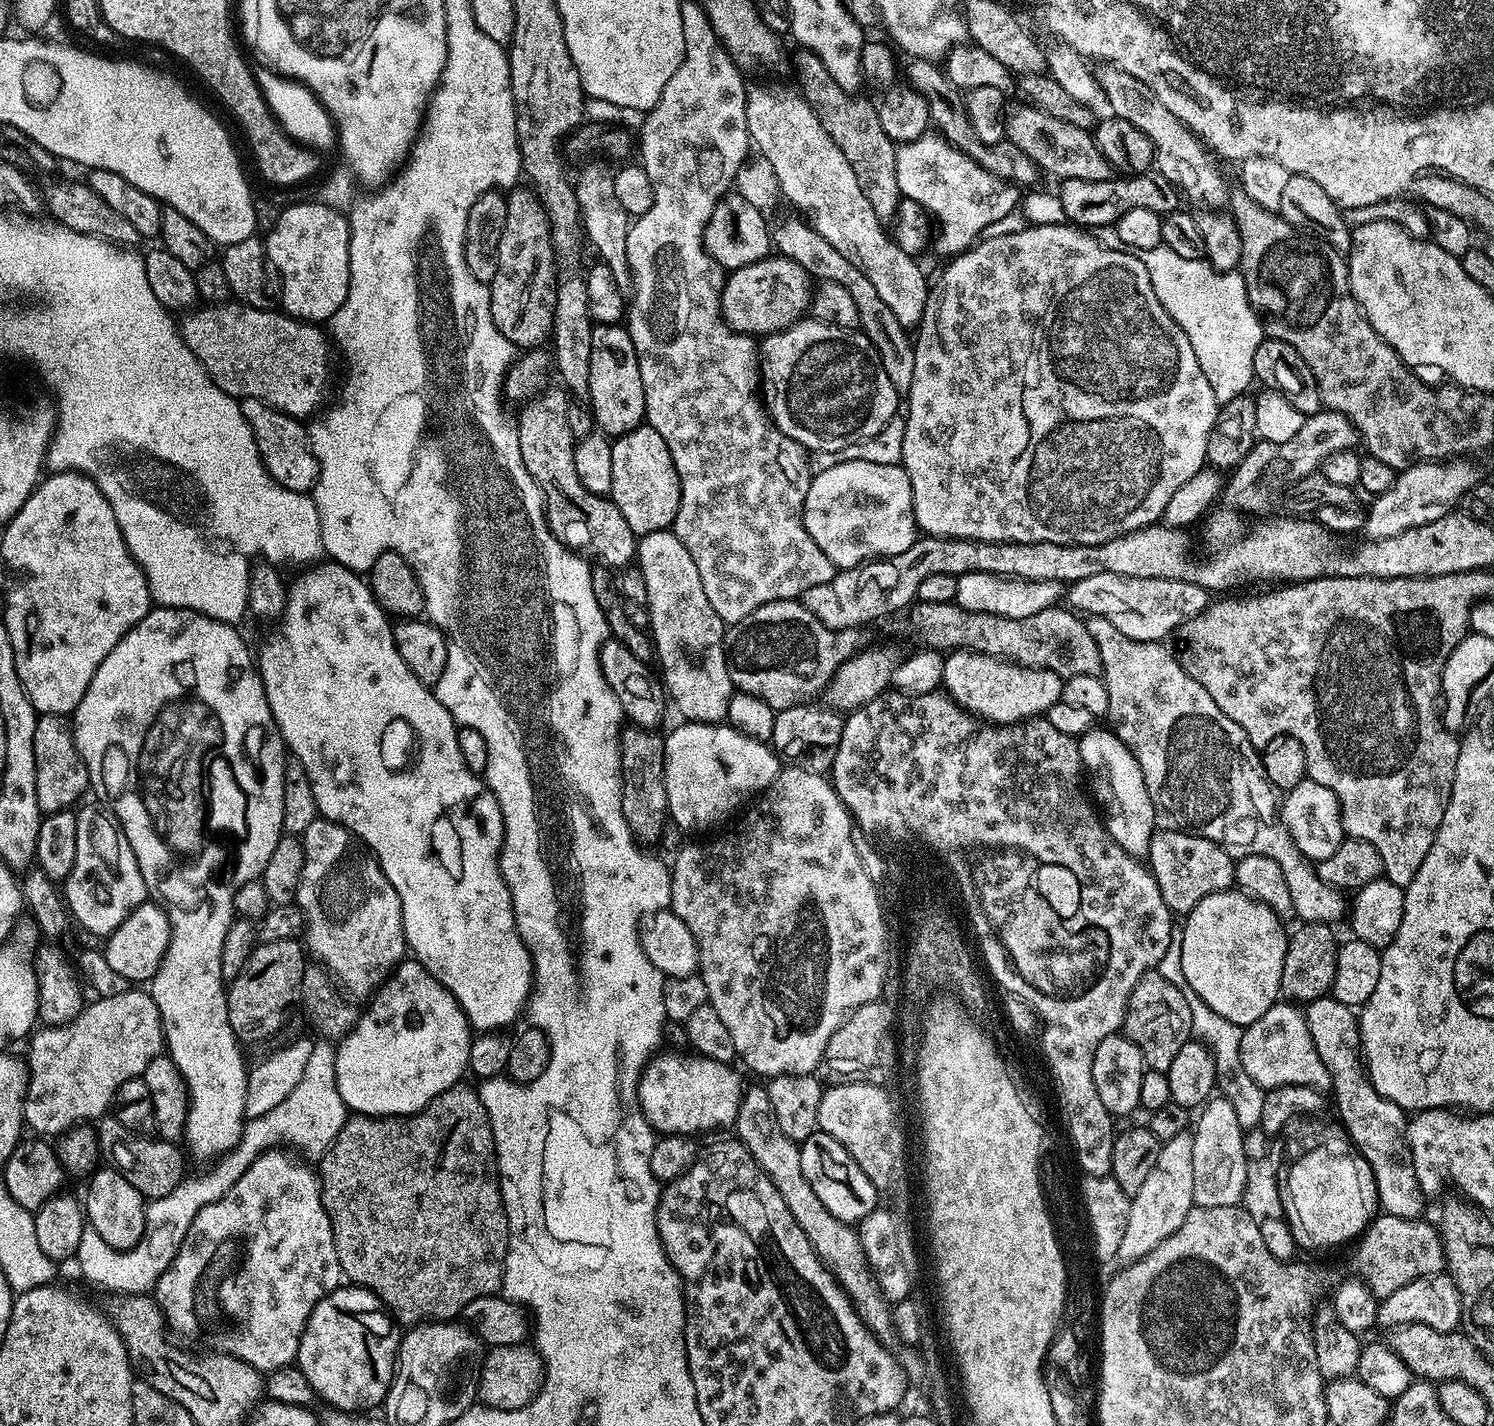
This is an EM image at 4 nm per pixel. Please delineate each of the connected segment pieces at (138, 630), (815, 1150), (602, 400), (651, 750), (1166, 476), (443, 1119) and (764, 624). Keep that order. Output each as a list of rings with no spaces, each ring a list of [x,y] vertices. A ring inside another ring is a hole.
[[[153,607],[142,619],[138,621],[133,628],[130,629],[118,642],[118,646],[114,646],[114,650],[110,650],[110,654],[106,654],[106,658],[102,658],[102,666],[98,666],[98,670],[94,674],[94,678],[90,678],[90,686],[86,690],[86,694],[82,694],[82,702],[78,702],[76,711],[71,713],[70,723],[72,726],[72,737],[76,740],[78,750],[82,754],[82,758],[86,762],[86,770],[88,771],[88,782],[91,791],[96,791],[96,796],[106,805],[107,811],[111,813],[120,831],[124,837],[130,842],[130,850],[134,850],[134,858],[138,862],[138,870],[142,874],[142,878],[148,887],[148,895],[155,903],[163,907],[164,912],[168,916],[168,949],[164,955],[164,960],[160,963],[159,970],[150,981],[150,993],[158,1006],[158,1012],[161,1018],[161,1024],[164,1027],[164,1040],[166,1043],[167,1055],[172,1057],[173,1062],[178,1066],[178,1070],[184,1078],[184,1084],[188,1087],[188,1126],[186,1129],[186,1144],[192,1147],[192,1152],[196,1156],[212,1156],[219,1158],[225,1153],[232,1151],[232,1147],[240,1139],[240,1133],[244,1128],[245,1115],[244,1107],[246,1106],[246,1082],[248,1081],[249,1069],[244,1068],[244,1056],[240,1053],[241,1045],[235,1036],[232,1035],[232,1028],[228,1023],[228,997],[226,995],[226,981],[222,974],[222,944],[226,938],[226,934],[232,926],[234,919],[234,905],[236,902],[236,892],[242,890],[242,886],[259,881],[264,874],[266,862],[270,862],[270,854],[274,854],[274,846],[278,846],[280,837],[284,832],[284,823],[282,822],[282,786],[284,785],[284,765],[286,763],[286,745],[284,739],[280,737],[280,732],[276,728],[276,721],[272,719],[272,711],[270,710],[270,702],[266,698],[266,690],[264,683],[260,677],[260,669],[257,661],[254,659],[254,652],[248,649],[248,644],[242,637],[236,633],[237,629],[230,624],[223,624],[214,618],[210,618],[201,612],[195,612],[189,608],[162,608]],[[216,1024],[221,1024],[220,1032],[224,1036],[216,1036]]]
[[[817,1130],[811,1138],[800,1144],[800,1157],[802,1158],[802,1174],[806,1174],[806,1182],[810,1182],[810,1190],[818,1194],[822,1206],[834,1214],[842,1222],[856,1226],[865,1220],[869,1214],[878,1207],[878,1189],[866,1178],[866,1174],[850,1158],[850,1154],[834,1138],[825,1132]]]
[[[596,324],[592,329],[590,346],[590,382],[587,399],[592,399],[592,416],[596,419],[595,427],[609,438],[624,436],[645,423],[646,394],[642,390],[642,370],[638,370],[638,354],[630,338],[627,327],[620,324]]]
[[[625,727],[622,732],[620,770],[624,774],[622,814],[630,826],[633,838],[641,845],[659,845],[664,825],[670,820],[664,777],[664,736],[646,728]]]
[[[1059,222],[1059,223],[1057,223],[1057,224],[1032,224],[1032,225],[1031,225],[1031,226],[1025,226],[1025,227],[1026,227],[1026,228],[1020,228],[1020,229],[1018,229],[1018,230],[1017,230],[1017,232],[1004,232],[1004,233],[1002,233],[1002,234],[1001,234],[1001,236],[992,236],[992,235],[989,235],[989,236],[988,236],[988,237],[987,237],[987,238],[984,238],[984,239],[981,239],[981,240],[980,240],[980,241],[979,241],[979,243],[977,243],[977,244],[976,244],[976,245],[975,245],[975,246],[973,246],[973,247],[971,247],[971,248],[969,248],[969,249],[968,249],[968,251],[967,251],[967,252],[962,252],[962,253],[959,253],[959,254],[957,254],[957,255],[955,255],[955,256],[953,256],[953,257],[951,257],[951,259],[949,259],[949,260],[948,260],[948,261],[947,261],[947,263],[945,263],[945,264],[948,264],[948,265],[946,265],[946,266],[945,266],[945,268],[944,268],[944,273],[942,273],[942,274],[941,274],[941,276],[940,276],[940,284],[936,284],[936,283],[933,283],[933,284],[932,284],[932,285],[931,285],[931,288],[930,288],[930,291],[929,291],[929,293],[928,293],[928,301],[927,301],[927,302],[926,302],[926,310],[925,310],[925,311],[924,311],[924,317],[922,317],[922,318],[921,318],[921,319],[920,319],[920,323],[919,323],[919,325],[918,325],[918,333],[919,333],[919,332],[920,332],[920,337],[918,337],[918,338],[917,338],[917,337],[915,337],[915,340],[914,340],[914,382],[910,382],[910,390],[909,390],[909,391],[908,391],[908,392],[907,392],[907,393],[906,393],[906,400],[908,400],[908,421],[906,421],[906,422],[904,422],[904,421],[903,421],[903,424],[902,424],[902,427],[903,427],[903,430],[904,430],[904,441],[903,441],[903,442],[902,442],[902,446],[901,446],[901,447],[900,447],[900,450],[899,450],[899,453],[898,453],[898,456],[899,456],[899,459],[900,459],[900,460],[901,460],[901,461],[902,461],[902,463],[903,463],[903,465],[904,465],[904,469],[905,469],[905,470],[906,470],[906,474],[907,474],[907,475],[908,475],[908,477],[909,477],[909,478],[910,478],[910,484],[911,484],[911,486],[912,486],[912,505],[913,505],[913,512],[914,512],[914,513],[915,513],[915,515],[916,515],[916,517],[917,517],[917,527],[918,527],[918,528],[919,528],[919,529],[920,529],[920,530],[921,530],[921,531],[922,531],[922,532],[923,532],[923,533],[926,533],[926,534],[927,534],[927,535],[929,535],[929,536],[950,536],[950,537],[952,537],[952,539],[953,539],[953,540],[985,540],[985,541],[986,541],[986,542],[1026,542],[1026,543],[1027,543],[1027,544],[1037,544],[1037,543],[1038,543],[1038,542],[1058,542],[1058,543],[1059,543],[1059,544],[1101,544],[1101,543],[1102,543],[1102,542],[1110,542],[1110,538],[1114,538],[1114,537],[1115,537],[1115,536],[1121,536],[1121,535],[1122,535],[1122,534],[1126,534],[1126,533],[1127,533],[1127,532],[1133,532],[1133,531],[1134,531],[1134,530],[1138,530],[1138,529],[1139,529],[1139,528],[1145,528],[1145,527],[1146,527],[1146,525],[1147,525],[1147,524],[1155,524],[1155,523],[1157,523],[1157,521],[1159,521],[1159,520],[1160,520],[1160,519],[1161,519],[1161,517],[1163,517],[1163,515],[1164,515],[1164,511],[1165,511],[1165,510],[1166,510],[1166,502],[1170,502],[1170,498],[1174,498],[1174,493],[1175,493],[1175,492],[1176,492],[1176,491],[1178,491],[1178,489],[1179,489],[1179,488],[1180,488],[1180,487],[1182,487],[1182,486],[1183,486],[1183,484],[1185,484],[1185,482],[1190,482],[1190,478],[1194,478],[1194,474],[1198,474],[1198,473],[1199,473],[1199,472],[1200,472],[1200,470],[1201,470],[1201,468],[1203,468],[1203,467],[1205,467],[1205,464],[1206,464],[1206,461],[1207,461],[1207,459],[1208,459],[1208,455],[1207,455],[1207,454],[1206,454],[1206,446],[1207,446],[1207,445],[1208,445],[1208,439],[1209,439],[1209,438],[1210,438],[1210,430],[1214,430],[1214,422],[1215,422],[1215,421],[1216,421],[1216,415],[1218,415],[1218,413],[1220,413],[1220,405],[1219,405],[1219,404],[1217,404],[1217,402],[1216,402],[1216,399],[1215,399],[1215,398],[1214,398],[1214,390],[1210,390],[1210,382],[1206,382],[1206,374],[1202,374],[1202,366],[1198,366],[1198,358],[1194,358],[1194,346],[1190,346],[1190,338],[1186,338],[1186,334],[1185,334],[1185,333],[1184,333],[1184,331],[1183,331],[1183,330],[1182,330],[1182,326],[1178,326],[1178,322],[1174,322],[1174,318],[1170,318],[1170,314],[1166,314],[1166,310],[1165,310],[1165,309],[1164,309],[1164,307],[1163,307],[1163,306],[1162,306],[1162,302],[1158,302],[1158,294],[1154,294],[1154,282],[1150,282],[1150,274],[1146,274],[1146,266],[1145,266],[1145,265],[1144,265],[1144,262],[1143,262],[1143,259],[1141,259],[1141,257],[1140,257],[1140,256],[1139,256],[1139,255],[1137,255],[1137,253],[1136,253],[1136,252],[1135,252],[1135,251],[1132,251],[1132,250],[1125,250],[1125,249],[1124,249],[1124,248],[1123,248],[1123,247],[1120,247],[1120,246],[1117,246],[1117,247],[1112,247],[1112,248],[1105,248],[1105,247],[1104,247],[1104,245],[1103,245],[1103,244],[1102,244],[1102,243],[1101,243],[1101,241],[1100,241],[1100,240],[1099,240],[1099,239],[1097,239],[1097,237],[1096,237],[1096,236],[1095,236],[1095,235],[1092,235],[1092,234],[1089,234],[1089,233],[1088,233],[1088,232],[1087,232],[1087,231],[1084,231],[1084,230],[1081,230],[1081,229],[1080,229],[1080,228],[1079,228],[1079,227],[1076,227],[1076,226],[1073,226],[1073,225],[1072,225],[1072,224],[1071,224],[1071,223],[1068,223],[1068,222]]]
[[[467,1082],[455,1084],[450,1090],[438,1094],[438,1098],[430,1101],[421,1112],[414,1112],[411,1116],[349,1115],[332,1145],[319,1158],[318,1165],[320,1165],[320,1168],[318,1167],[320,1197],[330,1218],[330,1226],[334,1230],[334,1246],[341,1273],[347,1279],[349,1276],[352,1279],[349,1281],[355,1287],[367,1288],[369,1292],[373,1292],[385,1309],[394,1313],[397,1325],[415,1326],[429,1318],[448,1322],[459,1317],[466,1305],[474,1302],[474,1298],[494,1296],[501,1291],[504,1283],[504,1259],[508,1253],[508,1219],[504,1209],[504,1199],[500,1193],[496,1143],[490,1118],[479,1091],[473,1085],[471,1088]]]
[[[799,599],[766,602],[766,606],[758,606],[754,614],[727,629],[724,653],[732,687],[762,698],[762,702],[777,710],[815,701],[816,695],[819,692],[821,695],[827,689],[836,671],[853,655],[852,636],[851,631],[827,628],[818,622],[818,618],[814,618],[814,614],[810,614],[810,610],[806,610]]]

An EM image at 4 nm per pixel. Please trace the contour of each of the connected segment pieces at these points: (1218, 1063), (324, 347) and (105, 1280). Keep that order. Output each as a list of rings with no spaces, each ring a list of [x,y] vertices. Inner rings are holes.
[[[1185,991],[1184,997],[1186,998],[1186,1006],[1190,1006],[1192,1036],[1207,1048],[1214,1060],[1216,1087],[1219,1095],[1224,1096],[1226,1102],[1230,1102],[1230,1107],[1234,1109],[1234,1114],[1238,1117],[1238,1126],[1242,1126],[1246,1130],[1259,1129],[1265,1089],[1260,1088],[1258,1082],[1254,1082],[1254,1078],[1250,1078],[1250,1074],[1246,1074],[1246,1066],[1242,1066],[1242,1034],[1244,1033],[1244,1028],[1226,1018],[1222,1018],[1222,1014],[1214,1014],[1214,1010],[1210,1010],[1210,1006],[1206,1006],[1206,1002],[1202,1002],[1202,998],[1198,998],[1198,994]]]
[[[229,302],[219,307],[204,306],[187,317],[189,320],[182,324],[182,335],[186,346],[190,346],[204,369],[212,375],[212,380],[226,394],[245,400],[261,400],[270,407],[285,412],[287,416],[311,417],[325,403],[329,337],[325,333],[323,336],[321,329],[315,324],[296,320],[280,310],[272,311],[268,308],[251,308],[249,304],[239,302]]]
[[[180,1181],[166,1198],[147,1201],[146,1230],[144,1239],[130,1250],[114,1250],[98,1238],[91,1226],[85,1227],[82,1242],[78,1242],[78,1250],[74,1264],[86,1279],[106,1288],[112,1294],[148,1294],[155,1289],[158,1278],[172,1265],[178,1250],[182,1246],[182,1238],[186,1238],[186,1230],[190,1230],[190,1222],[194,1222],[194,1214],[202,1210],[202,1206],[210,1206],[210,1202],[218,1202],[222,1198],[224,1184],[188,1184]]]

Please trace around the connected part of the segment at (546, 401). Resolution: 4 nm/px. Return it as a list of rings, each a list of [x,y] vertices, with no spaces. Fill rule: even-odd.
[[[545,387],[531,397],[518,415],[516,429],[522,460],[544,491],[548,524],[557,538],[585,557],[601,560],[604,563],[601,565],[609,569],[623,569],[637,559],[638,537],[632,533],[626,518],[622,518],[622,510],[618,510],[611,498],[594,494],[582,486],[582,478],[578,478],[578,470],[574,470],[576,446],[572,420],[568,417],[570,396],[563,387],[552,387]]]

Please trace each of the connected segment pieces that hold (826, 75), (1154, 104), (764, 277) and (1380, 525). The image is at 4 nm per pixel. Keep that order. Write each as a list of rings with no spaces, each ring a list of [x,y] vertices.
[[[807,50],[797,51],[796,68],[800,71],[802,95],[818,114],[818,122],[834,138],[838,150],[846,154],[846,162],[854,166],[854,174],[858,178],[858,186],[862,186],[862,194],[870,198],[870,206],[874,206],[874,214],[878,214],[880,223],[888,226],[897,219],[902,197],[898,186],[898,170],[896,169],[897,145],[882,130],[882,122],[876,113],[877,105],[868,100],[859,100],[859,95],[842,90],[834,78],[830,78],[830,70],[822,66],[822,62],[814,53]]]
[[[1111,62],[1101,65],[1101,68],[1095,69],[1096,80],[1106,94],[1111,115],[1122,118],[1152,137],[1156,146],[1155,171],[1175,184],[1185,197],[1188,195],[1190,199],[1197,200],[1200,206],[1227,205],[1230,200],[1230,184],[1224,181],[1219,166],[1212,161],[1213,153],[1205,147],[1201,138],[1177,116],[1170,114],[1166,106],[1162,106],[1146,82],[1134,78],[1134,74],[1126,74],[1126,70],[1117,68]]]
[[[770,254],[765,260],[735,269],[727,277],[721,307],[736,331],[751,334],[755,328],[764,328],[769,334],[785,332],[809,311],[813,293],[814,280],[805,268],[790,258]]]
[[[1449,458],[1443,462],[1421,462],[1411,464],[1397,475],[1394,486],[1371,501],[1372,509],[1366,512],[1363,531],[1373,540],[1390,538],[1410,530],[1414,526],[1426,526],[1426,522],[1438,522],[1438,518],[1448,515],[1456,504],[1467,497],[1468,492],[1478,482],[1476,468],[1468,458]]]

